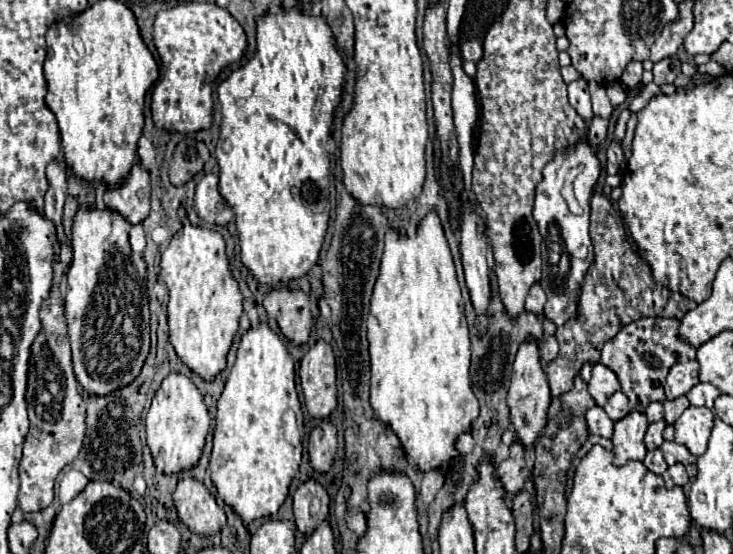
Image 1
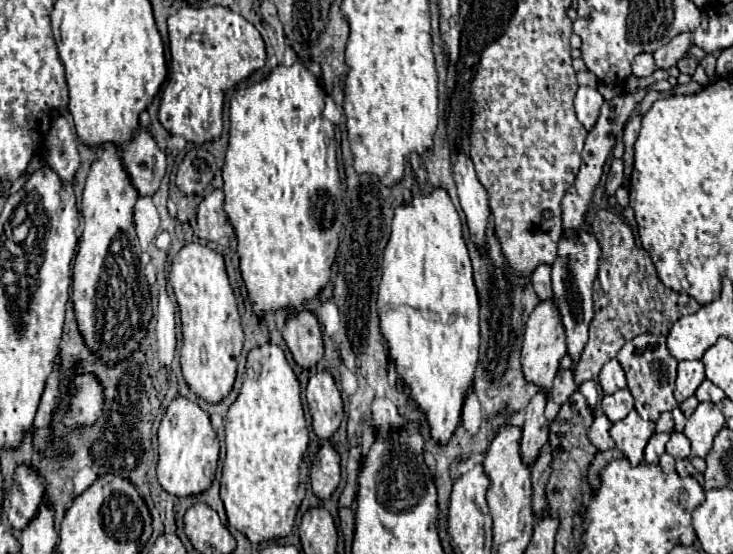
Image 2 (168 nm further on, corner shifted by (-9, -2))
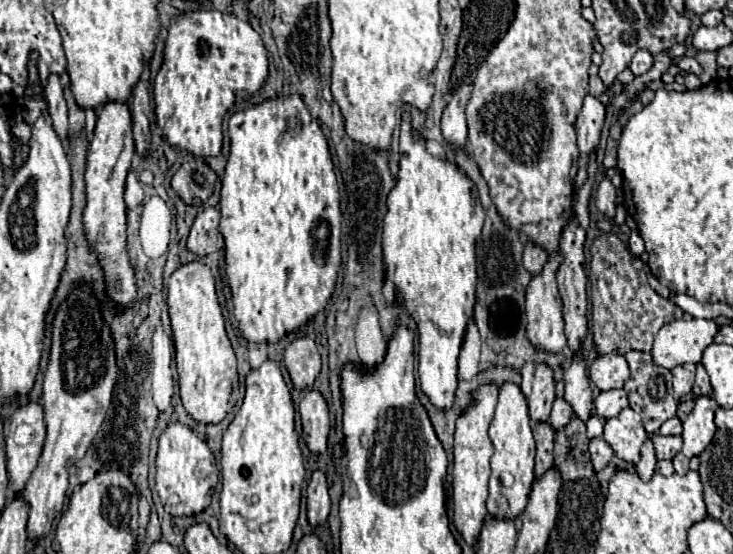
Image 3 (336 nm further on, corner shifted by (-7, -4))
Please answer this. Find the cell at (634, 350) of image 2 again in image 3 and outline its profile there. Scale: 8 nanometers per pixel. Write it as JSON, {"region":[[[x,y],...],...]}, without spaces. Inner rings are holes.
{"region":[[[628,351],[626,361],[630,365],[630,379],[624,383],[624,391],[628,393],[630,399],[630,407],[642,415],[644,421],[644,429],[648,431],[648,435],[656,433],[660,429],[660,425],[676,415],[676,407],[678,403],[672,397],[672,373],[664,367],[654,365],[652,361],[652,353],[646,351]]]}

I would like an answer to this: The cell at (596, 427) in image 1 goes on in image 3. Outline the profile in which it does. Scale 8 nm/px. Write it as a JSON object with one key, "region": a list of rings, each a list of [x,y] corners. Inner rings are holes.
{"region":[[[594,437],[594,439],[590,439],[590,455],[592,455],[594,469],[600,471],[600,469],[604,469],[608,465],[614,451],[610,449],[610,445],[602,437]]]}

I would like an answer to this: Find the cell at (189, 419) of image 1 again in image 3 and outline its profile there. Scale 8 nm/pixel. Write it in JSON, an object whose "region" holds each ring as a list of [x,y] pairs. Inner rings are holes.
{"region":[[[170,423],[158,439],[156,455],[156,491],[170,515],[194,515],[210,505],[214,487],[218,483],[218,469],[214,453],[208,443],[188,425]]]}

